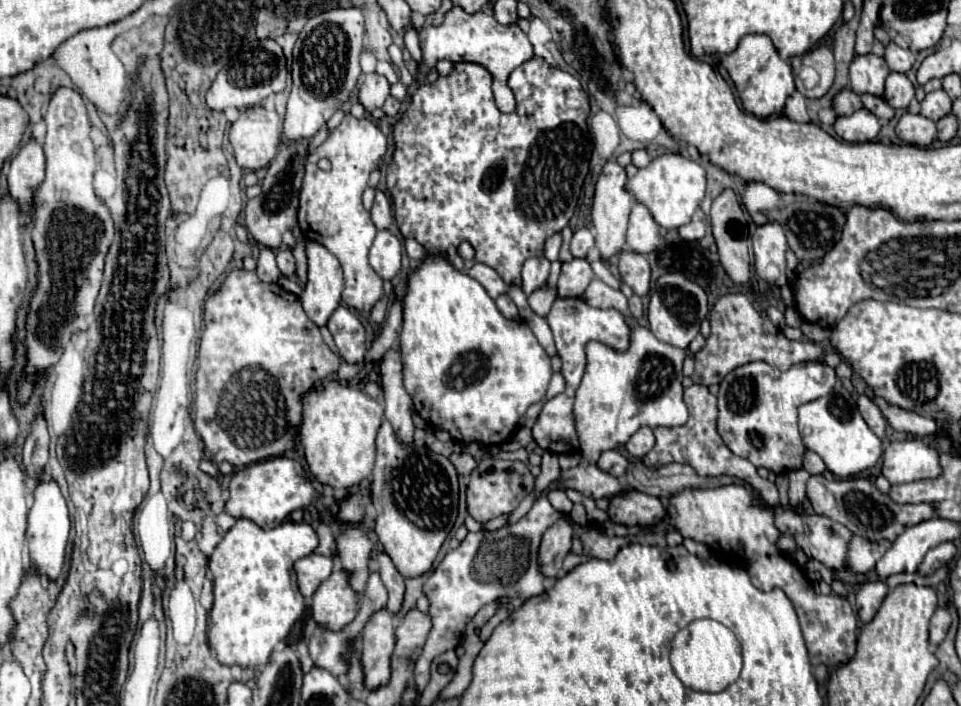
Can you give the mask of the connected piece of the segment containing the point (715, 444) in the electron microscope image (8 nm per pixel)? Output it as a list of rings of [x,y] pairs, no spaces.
[[[692,385],[684,389],[684,403],[688,407],[688,421],[682,427],[676,429],[664,429],[664,427],[656,427],[654,429],[654,437],[656,437],[656,445],[652,447],[652,451],[642,459],[644,465],[668,465],[672,461],[680,461],[686,465],[692,465],[692,469],[698,475],[704,477],[718,477],[718,475],[732,475],[732,477],[740,477],[744,481],[748,481],[762,497],[768,505],[778,507],[778,489],[772,481],[762,479],[756,471],[756,467],[748,461],[742,459],[738,455],[734,455],[722,441],[722,437],[716,431],[716,417],[718,417],[718,409],[716,409],[716,397],[708,391],[708,387],[704,385]]]

